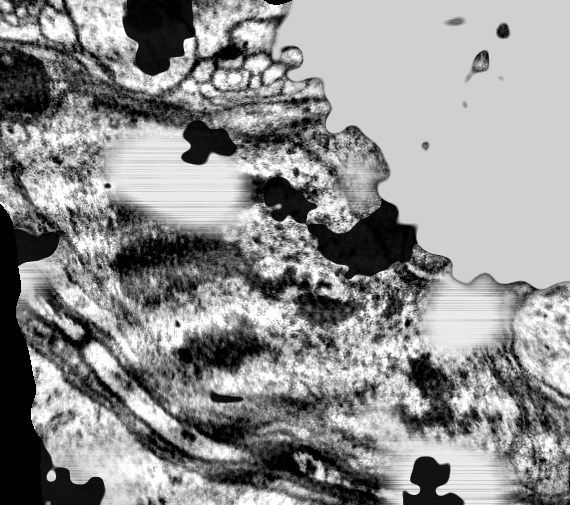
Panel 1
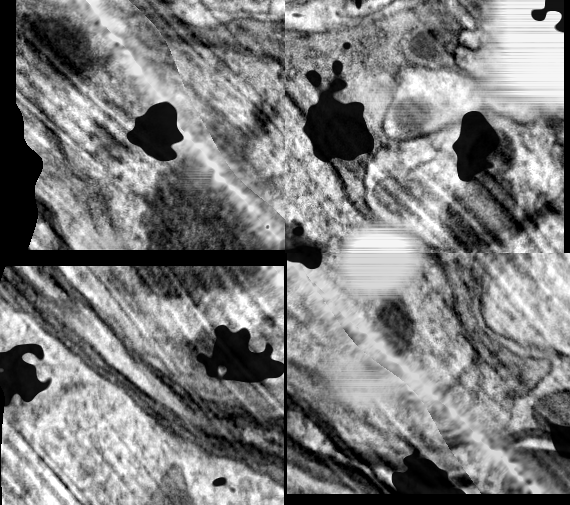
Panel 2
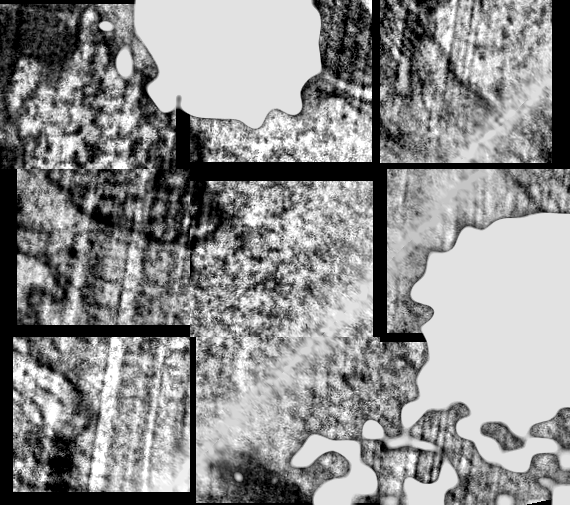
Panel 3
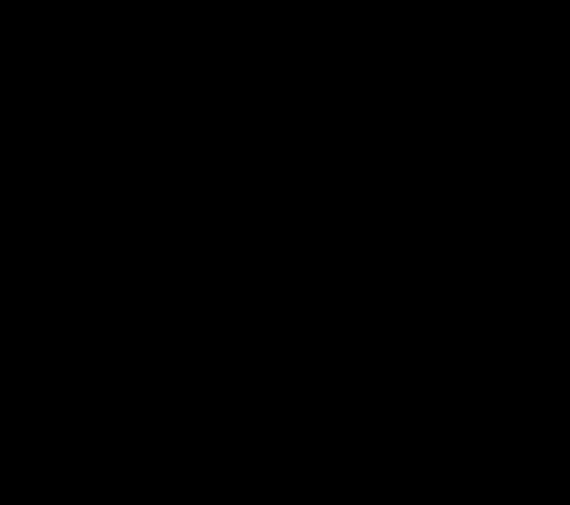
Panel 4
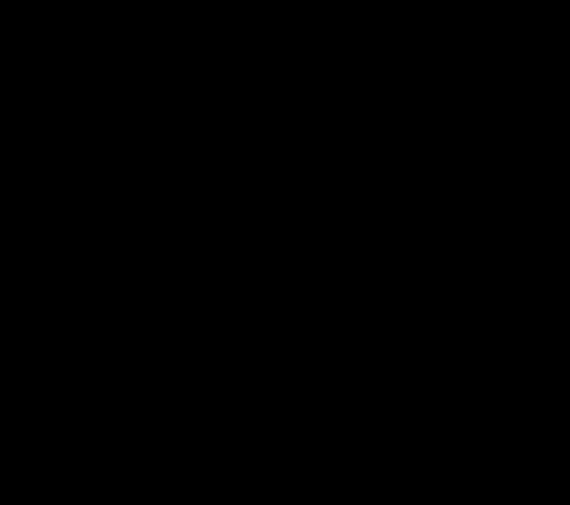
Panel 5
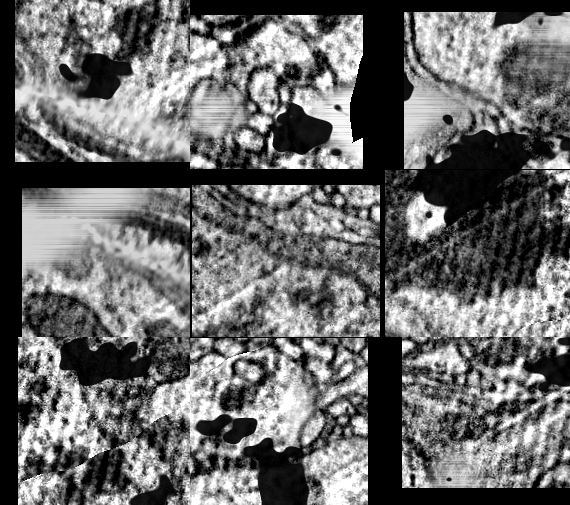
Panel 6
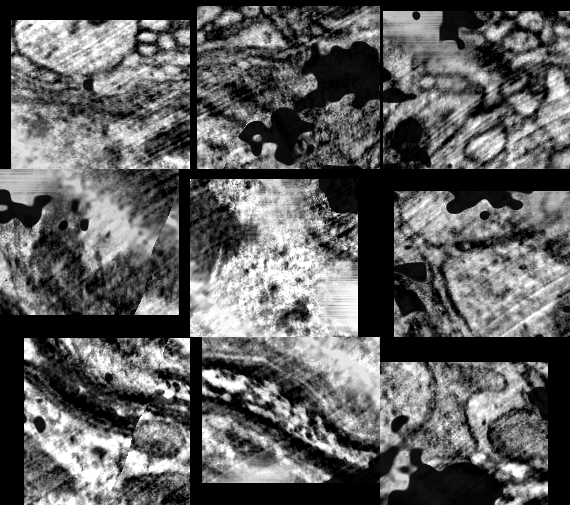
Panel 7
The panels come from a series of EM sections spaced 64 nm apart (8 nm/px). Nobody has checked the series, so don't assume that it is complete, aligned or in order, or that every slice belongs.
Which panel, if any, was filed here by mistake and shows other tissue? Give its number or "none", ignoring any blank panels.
3

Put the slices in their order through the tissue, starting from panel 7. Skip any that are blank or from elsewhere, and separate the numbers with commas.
7, 6, 2, 1

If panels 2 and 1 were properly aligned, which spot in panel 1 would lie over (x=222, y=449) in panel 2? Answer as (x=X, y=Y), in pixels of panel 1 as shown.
(x=226, y=473)

